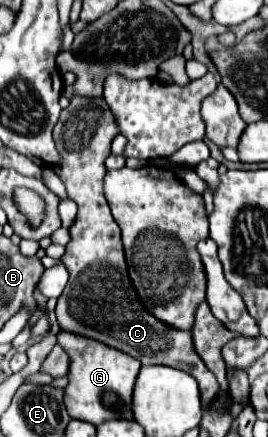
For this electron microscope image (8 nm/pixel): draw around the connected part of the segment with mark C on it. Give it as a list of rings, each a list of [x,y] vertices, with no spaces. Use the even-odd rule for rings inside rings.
[[[74,96],[70,106],[62,110],[56,124],[56,148],[60,152],[60,164],[56,164],[52,170],[66,184],[70,200],[78,204],[78,218],[70,228],[72,240],[62,256],[62,262],[70,272],[70,280],[58,298],[56,318],[62,330],[100,340],[138,358],[144,366],[164,364],[188,372],[196,378],[202,392],[202,404],[206,408],[218,396],[220,386],[214,374],[204,368],[200,356],[196,356],[196,350],[192,348],[192,332],[176,330],[170,324],[156,320],[156,316],[152,316],[140,302],[128,276],[120,228],[112,218],[102,192],[106,174],[104,160],[110,154],[110,142],[116,134],[118,126],[104,98]]]

